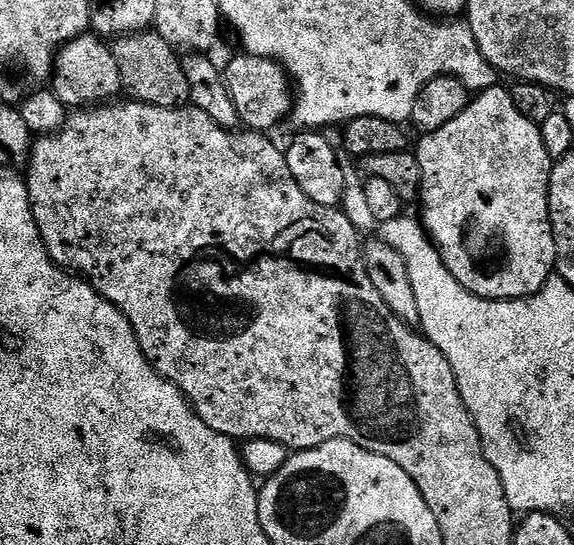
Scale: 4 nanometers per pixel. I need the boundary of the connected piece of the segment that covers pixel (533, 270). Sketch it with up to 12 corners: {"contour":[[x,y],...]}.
{"contour":[[495,86],[416,155],[420,223],[481,300],[554,272],[539,125]]}

